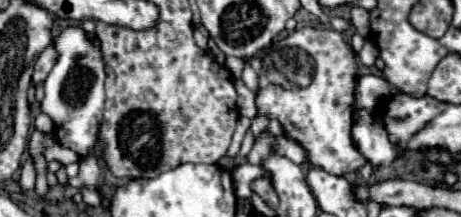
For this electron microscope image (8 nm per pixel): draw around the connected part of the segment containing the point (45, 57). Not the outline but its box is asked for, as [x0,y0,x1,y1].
[32,44,58,84]

